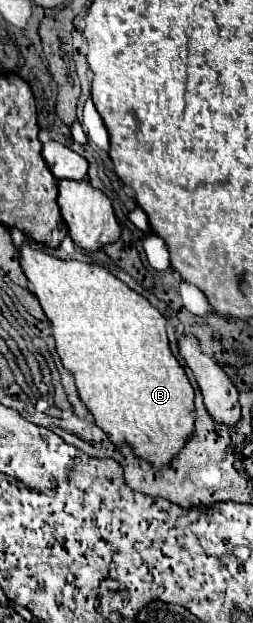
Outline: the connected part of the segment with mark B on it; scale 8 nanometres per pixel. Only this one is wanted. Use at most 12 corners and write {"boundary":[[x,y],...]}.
{"boundary":[[27,237],[19,263],[113,443],[161,467],[193,433],[165,317]]}

